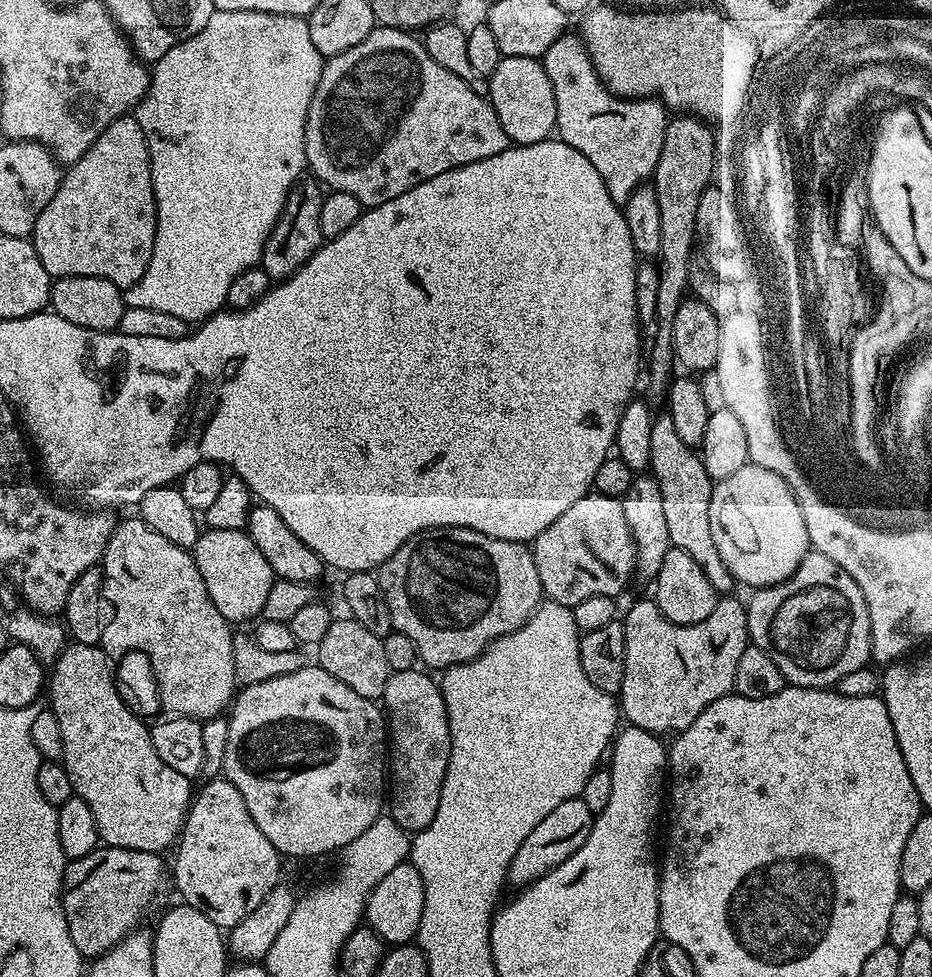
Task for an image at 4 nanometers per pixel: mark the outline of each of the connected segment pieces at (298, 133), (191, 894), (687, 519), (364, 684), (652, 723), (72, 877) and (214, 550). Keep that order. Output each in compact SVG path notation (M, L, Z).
M213 11L210 22L206 22L206 26L198 30L198 34L179 40L173 48L166 50L166 54L162 54L162 58L154 61L150 68L148 89L136 105L134 115L138 126L142 126L142 134L146 134L148 143L150 174L156 203L156 233L154 250L150 254L150 266L146 266L146 274L142 274L142 278L134 282L134 286L123 289L127 307L162 310L162 314L174 314L174 318L182 318L185 324L192 326L208 319L227 305L227 291L230 290L231 282L238 274L259 265L260 256L266 246L266 238L274 222L282 214L290 190L305 175L308 168L304 127L310 102L314 98L314 90L324 69L324 62L325 57L320 55L320 51L315 48L314 42L310 39L310 26L305 17L265 12L217 11Z
M212 778L199 785L188 805L188 815L175 845L176 861L170 864L170 876L176 879L179 899L202 910L221 930L231 930L250 910L262 903L281 883L282 857L275 846L258 830L242 794L227 778Z
M660 414L653 419L650 430L650 475L658 482L658 490L662 490L662 515L666 517L666 530L670 530L670 542L673 548L686 550L698 566L702 566L702 574L710 578L710 586L718 594L728 594L734 581L726 562L722 562L722 554L718 554L718 545L714 542L714 534L710 534L710 498L714 481L706 474L706 466L691 444L682 442L674 431L674 422L670 422L667 414Z
M351 618L333 619L330 630L322 637L322 642L315 645L314 652L318 659L318 667L326 670L326 674L334 674L338 682L350 686L354 694L362 694L362 698L379 701L386 690L386 682L390 675L383 639L370 634L362 622Z
M732 598L717 599L714 610L710 610L710 614L706 614L706 618L702 618L702 622L697 624L675 624L670 622L662 614L662 610L656 605L655 599L640 600L637 604L632 604L628 608L628 613L622 616L624 633L626 634L626 674L622 674L622 686L618 693L618 708L629 725L633 728L641 728L647 732L657 734L665 734L664 732L672 732L671 734L679 734L686 730L686 726L690 726L690 722L694 722L694 718L698 718L698 714L702 714L702 710L706 710L706 706L710 706L710 702L718 702L718 698L729 695L734 689L734 674L738 670L738 662L742 658L742 650L746 650L750 646L748 638L748 609L745 601L728 600Z
M98 846L86 858L67 861L64 865L64 910L66 926L70 926L70 938L78 946L81 957L95 958L109 952L118 942L122 942L131 932L137 931L140 919L148 912L148 907L156 900L160 887L166 880L166 864L155 852L139 852L125 848Z
M213 528L201 531L196 539L194 555L198 574L202 574L202 582L206 582L206 594L210 594L210 602L218 606L222 618L230 622L255 621L263 613L274 575L265 555L251 541L247 531Z

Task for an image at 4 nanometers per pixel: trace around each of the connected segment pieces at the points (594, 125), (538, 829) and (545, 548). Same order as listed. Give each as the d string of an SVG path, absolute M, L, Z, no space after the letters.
M565 34L559 36L550 50L546 50L542 57L542 63L546 70L546 78L550 78L550 86L554 86L554 102L556 103L556 127L559 139L565 140L570 146L574 146L574 150L578 150L578 154L582 154L582 158L586 158L590 162L590 166L594 166L594 170L598 170L598 174L602 174L602 182L606 182L606 190L610 190L610 198L614 203L624 205L630 198L630 194L635 188L647 185L651 181L656 167L658 166L658 154L662 154L662 138L666 134L666 126L670 119L669 109L665 108L659 100L655 98L645 98L642 100L630 100L626 96L615 96L605 84L600 81L600 76L594 70L592 60L588 56L588 52L584 48L584 42L576 34Z
M583 798L567 800L562 802L562 806L550 810L550 814L546 814L546 818L542 818L542 822L538 822L530 834L526 834L526 842L518 846L512 865L508 868L507 883L515 886L531 884L539 876L545 876L554 866L566 862L566 858L570 858L570 854L574 854L574 850L586 842L593 819L594 814Z
M592 490L587 496L578 498L578 502L574 502L574 506L570 506L570 510L566 510L566 514L562 514L562 518L550 522L550 526L546 526L546 530L542 530L542 534L538 534L535 540L531 541L532 557L534 558L534 566L538 566L538 578L540 579L540 587L543 595L549 600L565 604L567 608L575 609L576 604L584 604L587 600L592 600L595 596L616 596L628 584L628 579L633 579L636 570L636 547L634 546L634 538L630 534L630 526L626 522L626 514L622 514L622 506L619 499L615 496L604 496L602 493Z

